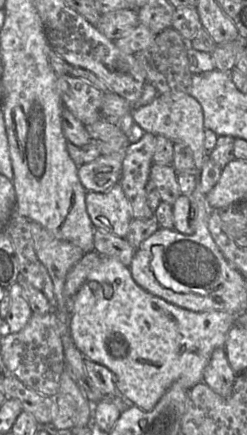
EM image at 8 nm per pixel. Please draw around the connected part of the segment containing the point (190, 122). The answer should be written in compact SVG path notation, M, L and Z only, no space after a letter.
M170 92L158 94L148 105L134 106L131 111L131 119L143 131L155 136L161 135L172 142L181 142L189 147L194 155L195 164L199 170L209 152L204 148L205 126L203 110L199 102L187 93Z

